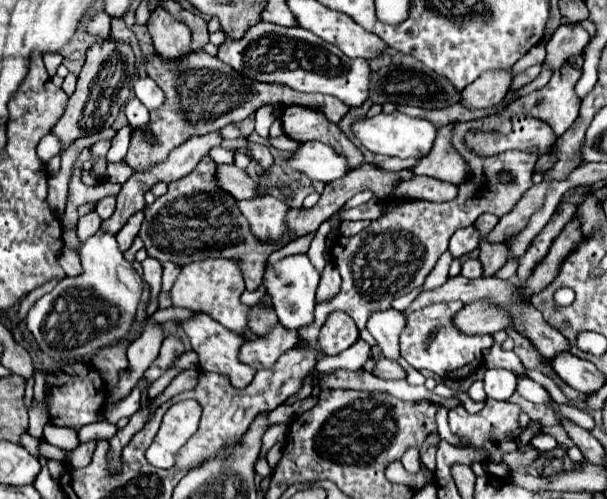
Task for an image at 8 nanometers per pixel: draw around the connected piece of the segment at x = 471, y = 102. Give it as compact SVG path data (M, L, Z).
M487 71L461 91L461 105L467 109L487 109L503 101L511 85L511 71Z

